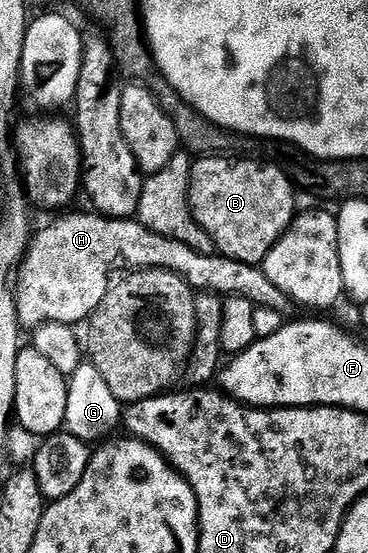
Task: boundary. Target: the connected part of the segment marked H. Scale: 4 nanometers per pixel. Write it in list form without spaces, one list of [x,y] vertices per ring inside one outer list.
[[[94,211],[70,213],[34,234],[17,277],[18,282],[47,299],[50,320],[72,327],[78,326],[78,321],[86,322],[101,299],[105,299],[113,281],[111,276],[122,269],[168,269],[181,275],[200,294],[220,293],[223,299],[244,297],[260,310],[272,309],[275,313],[287,313],[293,308],[291,297],[281,287],[273,287],[259,265],[241,263],[214,252],[201,255],[177,239],[149,231],[137,219],[104,217]]]

